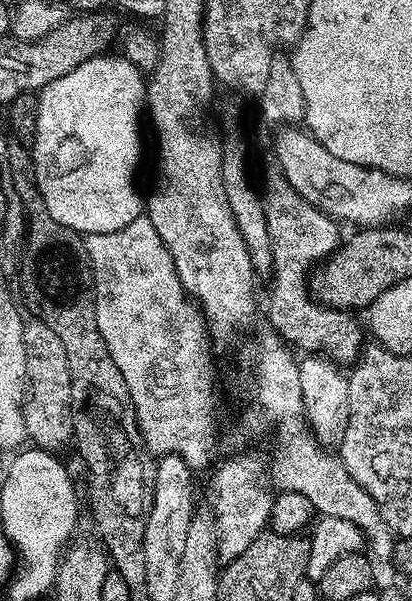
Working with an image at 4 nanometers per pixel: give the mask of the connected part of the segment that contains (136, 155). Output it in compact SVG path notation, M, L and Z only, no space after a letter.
M100 55L91 57L85 63L73 67L69 75L61 75L61 79L53 79L44 89L40 89L37 96L39 106L37 107L37 131L35 132L35 142L29 148L31 158L35 164L35 174L37 175L37 187L41 187L41 199L45 199L45 207L61 227L69 227L81 235L88 233L108 233L109 231L121 231L121 227L129 227L133 219L144 216L145 213L145 193L139 190L139 185L135 180L139 177L139 164L143 161L143 137L139 134L139 116L144 116L145 102L147 99L147 87L144 74L138 65L128 61L122 55L107 57Z

